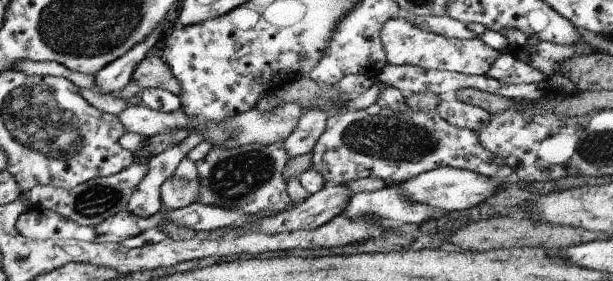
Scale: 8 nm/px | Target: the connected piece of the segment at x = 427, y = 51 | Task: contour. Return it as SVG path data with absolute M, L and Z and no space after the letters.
M405 18L388 19L382 26L381 42L386 52L387 63L401 66L411 65L425 67L430 70L448 70L468 75L486 75L492 63L500 57L500 53L488 47L481 39L447 38L436 31L428 32L416 27Z

